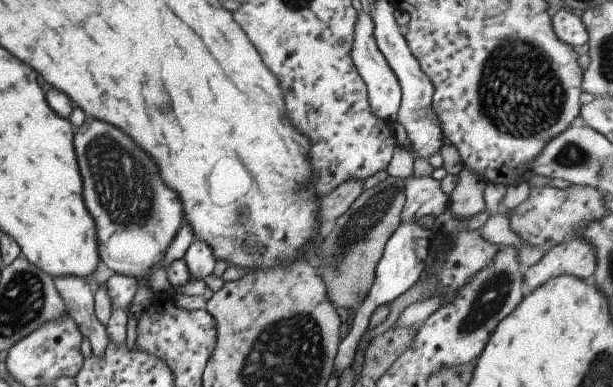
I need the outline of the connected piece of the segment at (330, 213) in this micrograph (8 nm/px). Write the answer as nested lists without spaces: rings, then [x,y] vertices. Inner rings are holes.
[[[348,181],[337,186],[329,195],[323,198],[319,206],[319,222],[335,226],[338,219],[349,209],[349,206],[362,194],[364,181]]]

